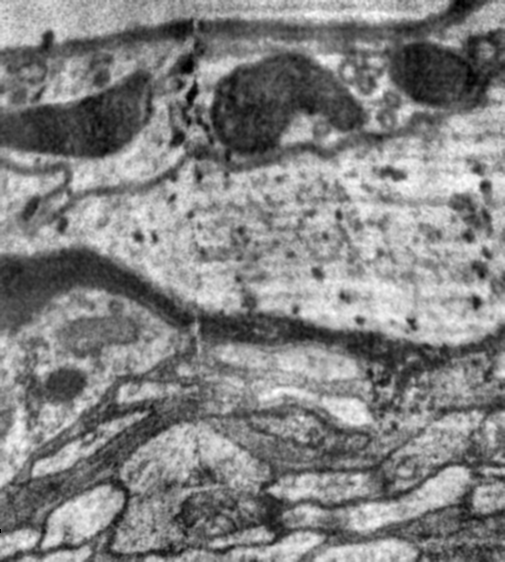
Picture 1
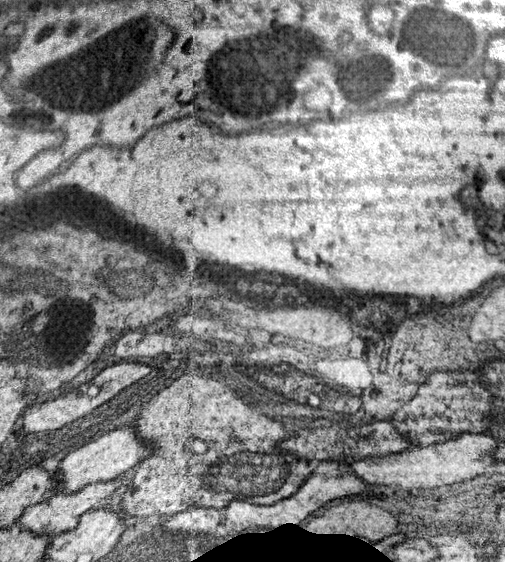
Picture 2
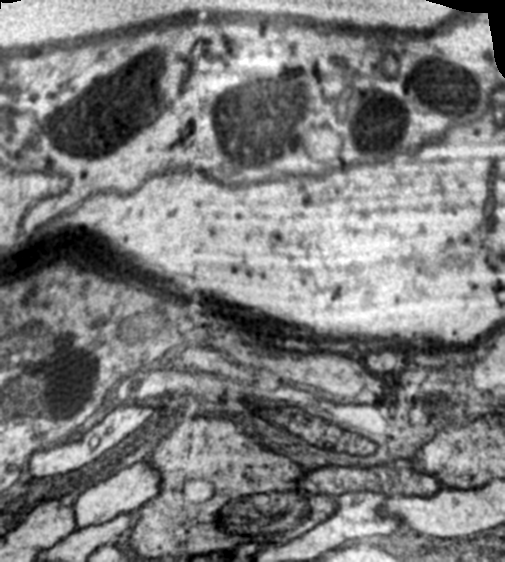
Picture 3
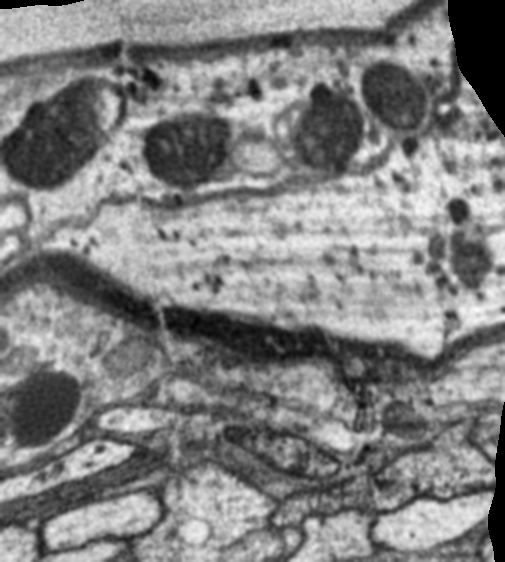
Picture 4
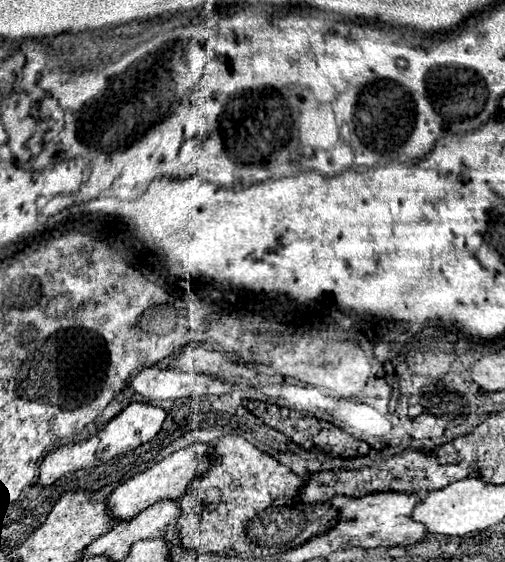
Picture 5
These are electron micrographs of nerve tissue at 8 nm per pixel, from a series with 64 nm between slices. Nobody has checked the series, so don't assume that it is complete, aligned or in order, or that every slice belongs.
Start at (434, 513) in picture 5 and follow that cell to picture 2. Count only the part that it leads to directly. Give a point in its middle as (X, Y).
(447, 464)

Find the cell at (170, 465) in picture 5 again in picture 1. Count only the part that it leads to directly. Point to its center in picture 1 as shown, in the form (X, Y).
(78, 521)

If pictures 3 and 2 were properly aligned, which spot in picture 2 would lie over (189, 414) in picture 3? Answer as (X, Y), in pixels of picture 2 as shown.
(190, 376)

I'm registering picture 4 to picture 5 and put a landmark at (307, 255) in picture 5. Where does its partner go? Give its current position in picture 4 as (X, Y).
(258, 271)

